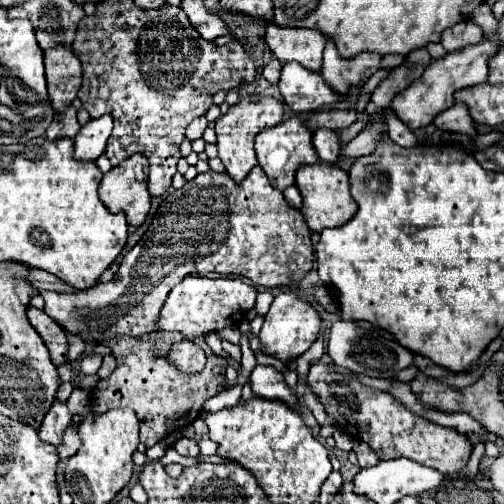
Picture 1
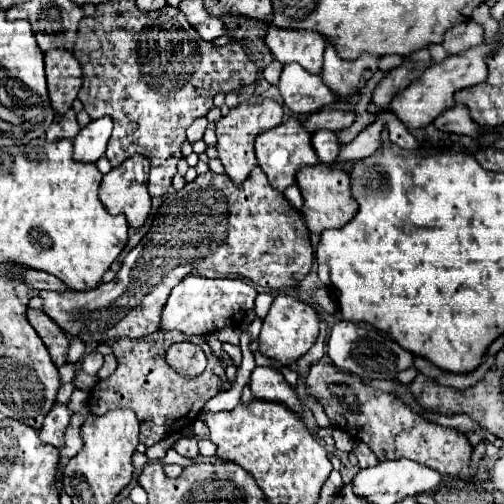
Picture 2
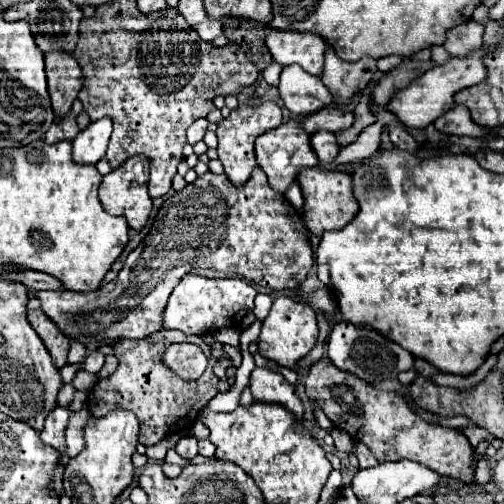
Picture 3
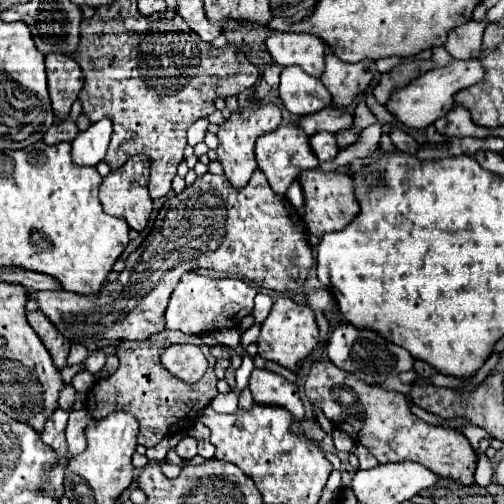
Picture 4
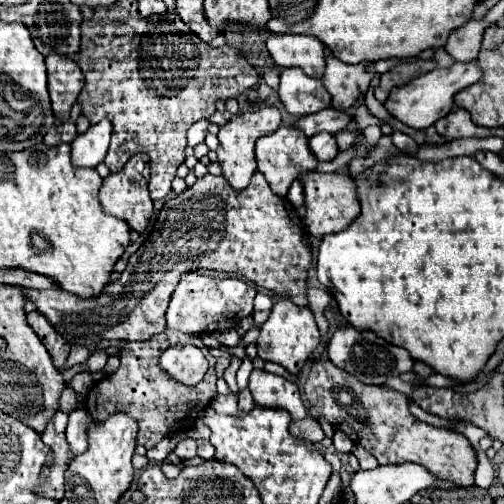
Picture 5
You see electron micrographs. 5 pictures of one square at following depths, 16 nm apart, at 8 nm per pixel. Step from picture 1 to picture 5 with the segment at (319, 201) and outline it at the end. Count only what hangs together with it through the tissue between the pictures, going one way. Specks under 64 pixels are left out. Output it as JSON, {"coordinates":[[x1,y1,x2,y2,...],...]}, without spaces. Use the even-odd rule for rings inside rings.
{"coordinates":[[318,170,304,172,302,186,304,186,304,204,306,204,304,226,308,228,308,234,312,234,316,238,322,238,328,232,344,230,360,214,360,204,356,198,354,180,346,174,336,174,336,172,322,174]]}

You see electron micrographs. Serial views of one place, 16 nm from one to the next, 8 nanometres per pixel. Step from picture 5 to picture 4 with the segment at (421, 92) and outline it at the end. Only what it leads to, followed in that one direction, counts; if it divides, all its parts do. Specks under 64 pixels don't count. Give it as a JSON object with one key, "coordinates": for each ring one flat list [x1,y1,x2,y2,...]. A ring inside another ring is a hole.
{"coordinates":[[482,50,478,54,474,54,472,58,466,58,466,60,454,58,450,64,446,64,442,68,428,70,424,76,412,80,406,88,400,88,392,94,392,100,388,100,388,104,386,104,388,112,392,112,408,128,430,126,434,120,444,116,444,112,452,110,452,96,456,92,484,80,484,66,480,62,480,56,482,56]]}

